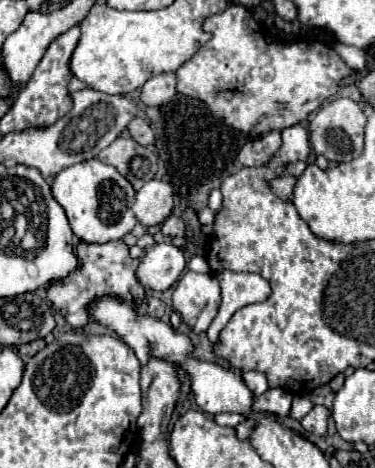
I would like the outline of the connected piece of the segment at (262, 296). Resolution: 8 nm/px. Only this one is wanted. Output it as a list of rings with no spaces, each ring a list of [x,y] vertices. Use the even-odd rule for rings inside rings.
[[[222,270],[222,272],[216,272],[216,278],[222,286],[222,304],[220,304],[218,316],[214,318],[214,322],[210,324],[210,328],[206,332],[210,342],[218,340],[220,330],[224,328],[224,324],[230,320],[230,316],[238,308],[242,308],[250,302],[266,300],[270,296],[270,284],[262,276]]]

